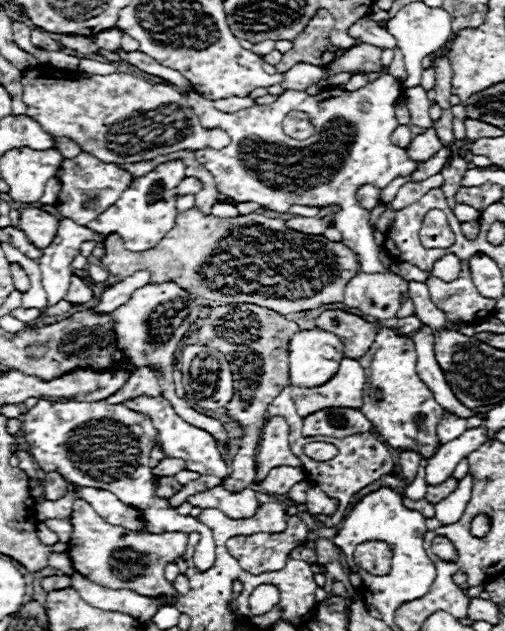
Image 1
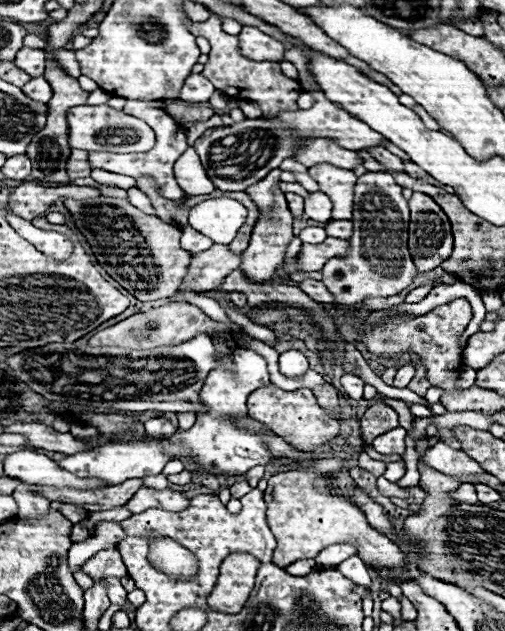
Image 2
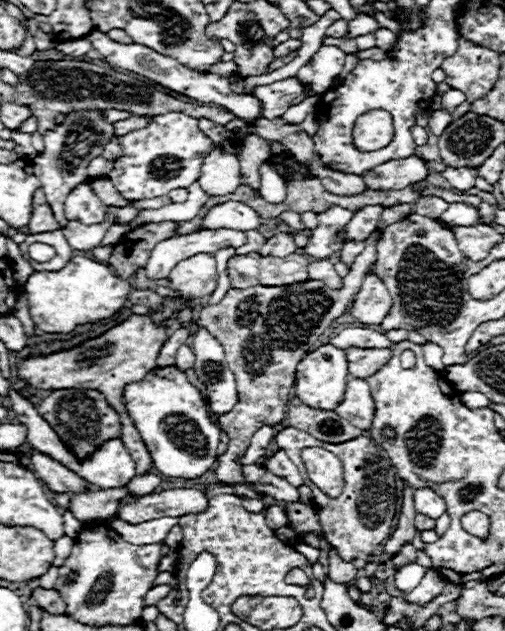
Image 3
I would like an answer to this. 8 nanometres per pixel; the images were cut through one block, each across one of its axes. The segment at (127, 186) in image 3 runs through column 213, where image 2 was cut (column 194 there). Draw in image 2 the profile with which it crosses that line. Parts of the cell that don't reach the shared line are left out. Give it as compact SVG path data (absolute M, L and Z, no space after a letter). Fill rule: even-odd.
M311 90L311 94L316 98L316 104L310 110L286 110L286 112L278 112L274 120L246 118L244 122L236 122L232 126L218 126L218 128L206 130L196 140L194 148L202 160L202 166L216 168L216 170L206 170L214 186L224 192L244 192L250 184L256 184L258 180L262 180L270 170L278 168L284 160L294 158L316 136L326 136L334 140L340 148L350 148L350 150L384 146L386 138L382 134L374 132L368 124L362 124L358 118L350 116L346 110L328 102L322 91ZM226 136L236 138L234 152L222 152L224 148L218 148L220 140ZM256 172L258 176L254 176Z

